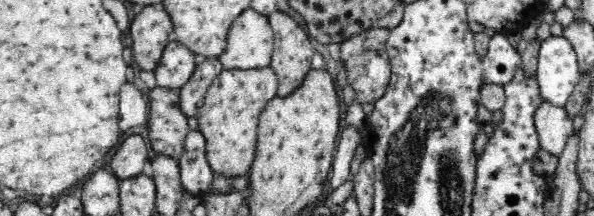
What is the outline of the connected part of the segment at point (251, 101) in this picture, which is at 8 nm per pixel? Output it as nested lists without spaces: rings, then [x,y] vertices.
[[[271,66],[260,69],[226,69],[215,77],[205,95],[204,105],[196,116],[198,130],[206,139],[207,161],[213,173],[232,178],[244,176],[249,171],[255,159],[260,115],[264,112],[268,101],[277,95],[277,89],[278,80]]]

